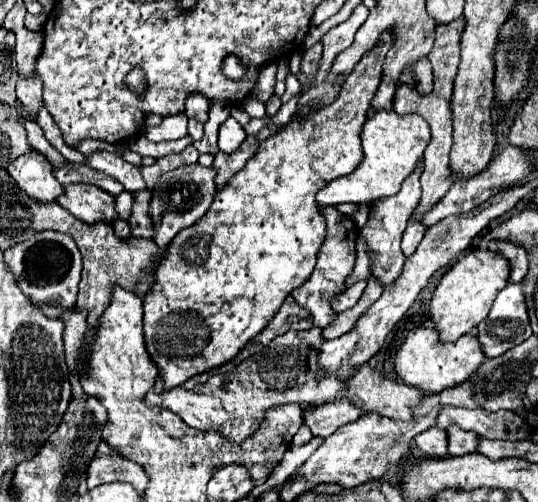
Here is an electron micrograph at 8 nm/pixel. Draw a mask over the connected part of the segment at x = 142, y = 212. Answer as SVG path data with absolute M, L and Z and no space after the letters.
M149 191L135 193L135 205L129 217L129 225L137 239L153 239L155 227L153 219L149 217L149 207L151 207L151 193Z

